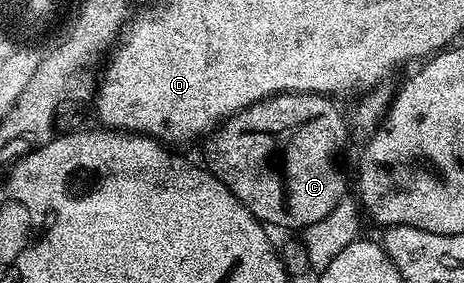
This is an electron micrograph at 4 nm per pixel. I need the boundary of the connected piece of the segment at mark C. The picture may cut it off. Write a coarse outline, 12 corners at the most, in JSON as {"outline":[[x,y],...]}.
{"outline":[[330,97],[318,125],[264,135],[282,217],[244,195],[240,127],[223,119],[205,166],[258,218],[305,229],[348,195],[348,119]]}

